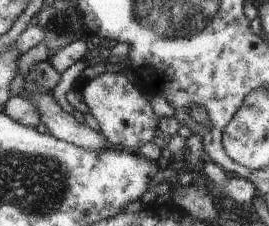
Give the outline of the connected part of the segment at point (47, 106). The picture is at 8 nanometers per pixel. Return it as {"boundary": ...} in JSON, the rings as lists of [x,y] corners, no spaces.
{"boundary":[[[23,88],[18,96],[24,96],[36,106],[36,110],[40,112],[40,122],[45,124],[50,134],[58,140],[76,144],[88,150],[96,150],[96,152],[118,149],[109,140],[106,140],[103,133],[96,132],[87,124],[81,124],[70,113],[65,112],[56,101],[52,91],[28,93]]]}

